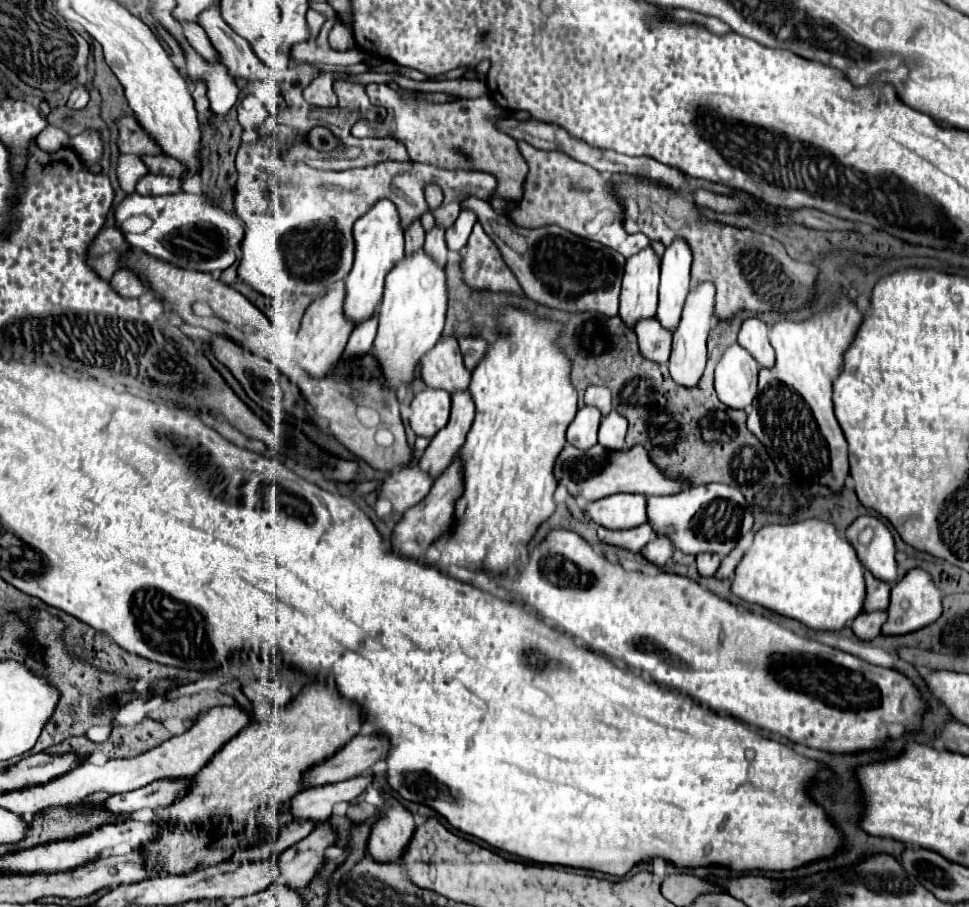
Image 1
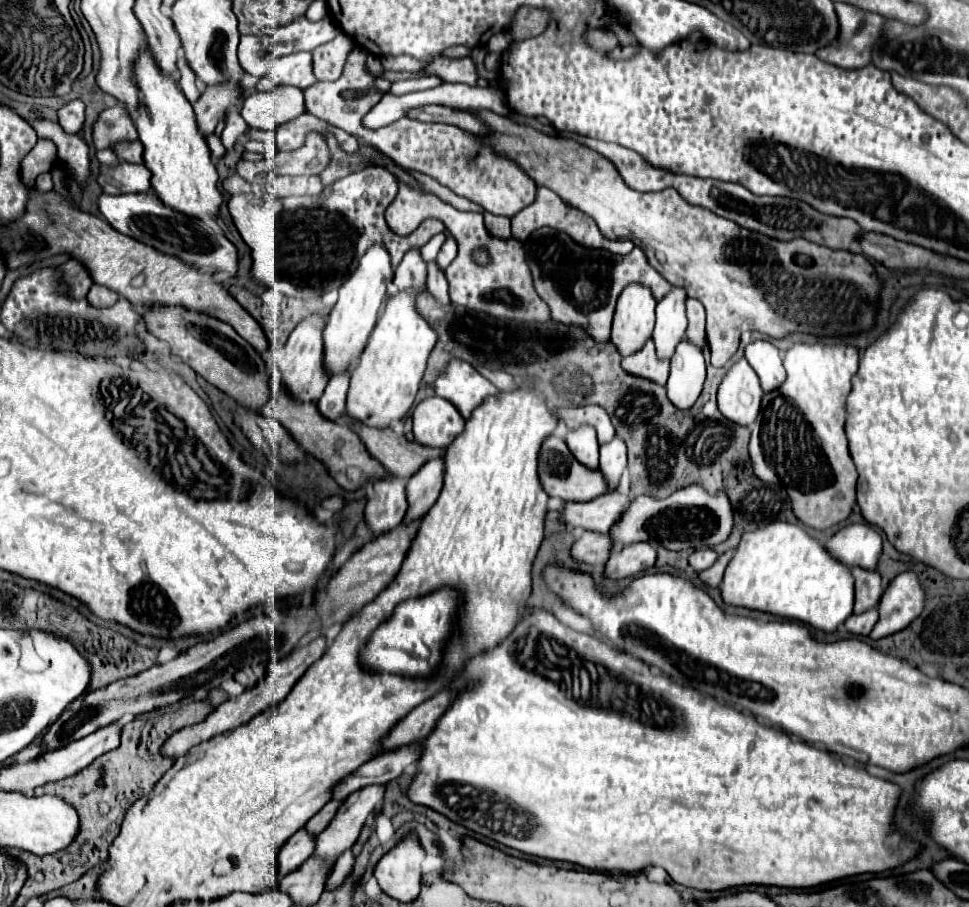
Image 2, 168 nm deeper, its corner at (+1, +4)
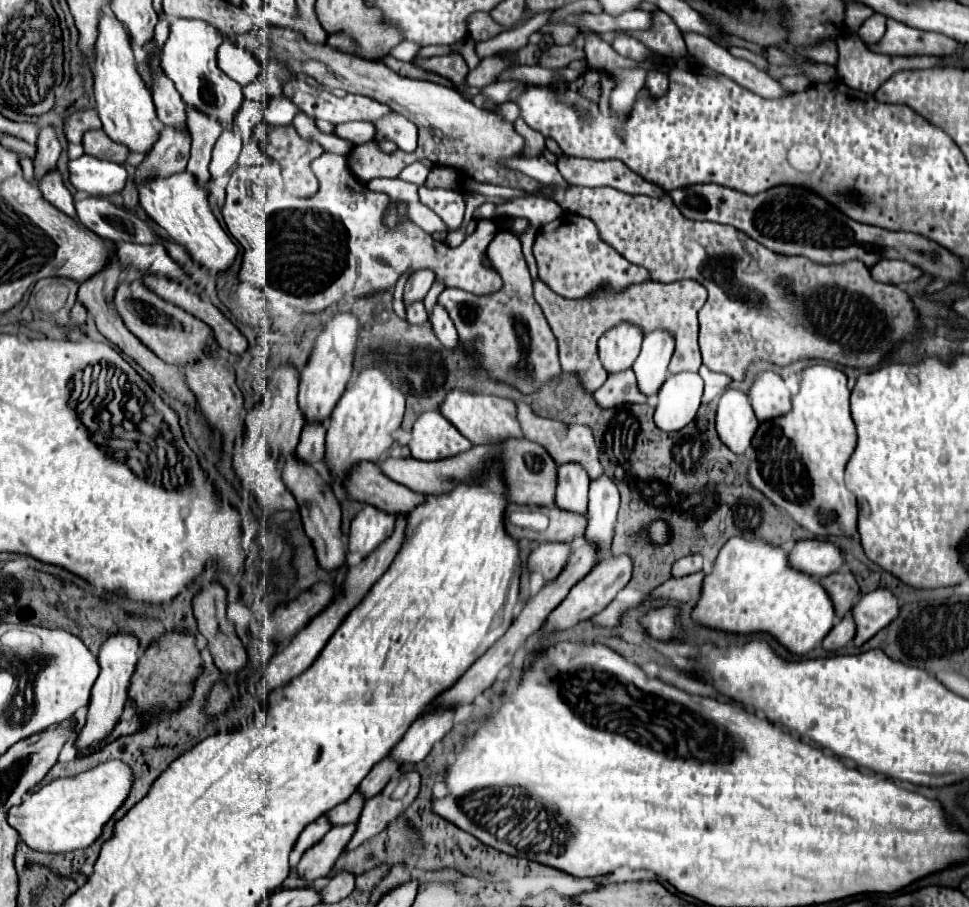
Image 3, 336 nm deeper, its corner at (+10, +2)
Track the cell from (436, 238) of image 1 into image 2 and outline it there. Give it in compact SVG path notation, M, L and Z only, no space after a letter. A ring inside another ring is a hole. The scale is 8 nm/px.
M435 261L427 263L429 267L429 275L427 275L427 289L429 293L441 303L441 305L449 305L451 299L449 299L449 293L447 293L447 279L445 279L445 273L441 269L437 269Z

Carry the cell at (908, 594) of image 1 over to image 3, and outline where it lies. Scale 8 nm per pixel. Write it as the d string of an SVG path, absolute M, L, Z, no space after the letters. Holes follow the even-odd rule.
M876 589L862 595L862 599L852 607L852 617L856 619L856 637L854 645L866 643L880 629L890 625L896 615L900 615L898 597L890 589Z

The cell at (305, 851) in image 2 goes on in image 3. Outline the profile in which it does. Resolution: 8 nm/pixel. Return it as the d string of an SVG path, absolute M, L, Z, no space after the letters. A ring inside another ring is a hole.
M322 815L322 817L318 817L316 821L312 821L302 833L300 833L300 839L296 841L296 851L298 853L304 853L306 849L310 849L312 845L316 845L326 833L328 833L328 829L330 829L332 825L328 823L328 819Z

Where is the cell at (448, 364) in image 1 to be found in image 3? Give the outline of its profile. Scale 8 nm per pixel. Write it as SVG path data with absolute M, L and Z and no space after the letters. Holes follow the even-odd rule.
M452 389L452 391L448 391L444 403L440 405L440 413L448 421L452 421L452 425L466 439L470 439L474 445L484 445L488 441L498 441L498 439L504 439L506 435L522 437L522 429L520 429L520 423L516 419L516 405L512 401L496 397L496 395Z

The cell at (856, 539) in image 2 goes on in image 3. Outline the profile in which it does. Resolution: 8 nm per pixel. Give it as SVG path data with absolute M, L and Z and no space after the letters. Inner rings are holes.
M804 539L798 541L790 553L790 565L812 577L826 577L844 565L844 549L832 541Z

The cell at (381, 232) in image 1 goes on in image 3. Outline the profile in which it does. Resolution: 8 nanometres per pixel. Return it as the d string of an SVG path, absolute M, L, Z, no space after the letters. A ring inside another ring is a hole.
M350 311L334 313L324 323L320 335L314 341L312 353L300 373L298 403L300 403L300 409L304 409L306 421L308 419L326 421L330 417L334 405L338 403L340 395L344 393L344 389L352 377L352 361L354 361L354 351L356 351L356 343L358 343L358 331L360 331L360 321Z

